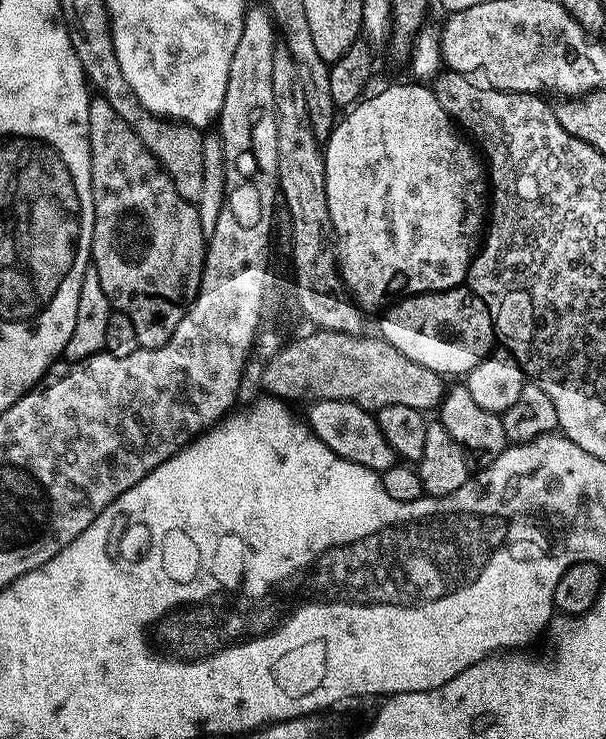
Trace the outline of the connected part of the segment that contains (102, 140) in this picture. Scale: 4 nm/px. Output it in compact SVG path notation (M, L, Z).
M92 98L89 99L88 109L90 110L90 118L88 119L90 174L92 175L92 197L94 198L94 234L92 235L90 264L91 267L98 270L98 278L102 282L102 290L106 290L109 304L115 311L126 314L126 318L130 318L130 322L134 322L134 331L138 334L140 346L142 348L160 348L172 337L174 330L178 330L178 322L182 322L182 318L187 314L188 305L196 302L198 286L204 269L204 250L206 247L206 237L199 222L197 205L191 200L183 200L178 194L178 190L174 188L174 182L158 162L158 158L154 158L154 154L145 146L142 138L128 125L126 118L122 118L122 114L118 114L114 110L114 106L110 106L110 102L103 98Z

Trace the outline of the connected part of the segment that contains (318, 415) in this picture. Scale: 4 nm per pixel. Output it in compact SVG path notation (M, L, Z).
M314 400L307 408L308 429L319 440L326 442L326 446L330 446L334 454L381 474L397 464L396 451L390 446L386 434L382 434L375 415L369 409L345 400Z

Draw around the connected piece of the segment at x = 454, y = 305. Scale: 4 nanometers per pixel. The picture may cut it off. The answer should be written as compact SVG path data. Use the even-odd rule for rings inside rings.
M464 286L447 288L445 292L405 296L397 299L384 314L378 329L382 339L390 342L394 350L402 350L406 358L418 362L418 366L426 366L426 370L434 370L445 378L463 377L494 348L492 315L487 306Z

